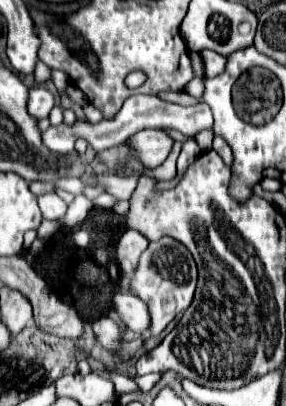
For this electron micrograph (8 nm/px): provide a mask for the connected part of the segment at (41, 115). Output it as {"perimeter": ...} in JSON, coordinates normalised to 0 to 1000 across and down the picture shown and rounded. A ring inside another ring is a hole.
{"perimeter":[[[129,214],[129,219],[101,219],[101,278],[129,293],[157,293],[171,288],[178,268],[199,259],[199,239],[164,224],[157,214]]]}

